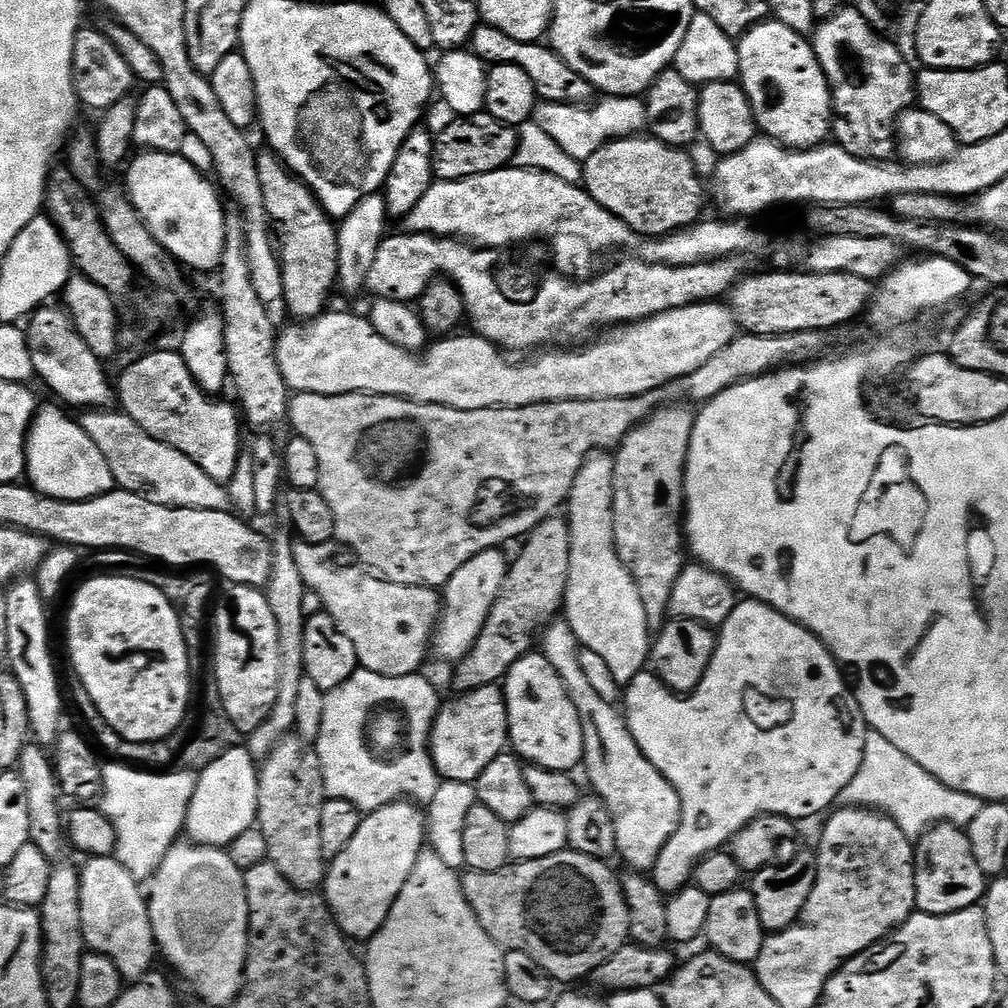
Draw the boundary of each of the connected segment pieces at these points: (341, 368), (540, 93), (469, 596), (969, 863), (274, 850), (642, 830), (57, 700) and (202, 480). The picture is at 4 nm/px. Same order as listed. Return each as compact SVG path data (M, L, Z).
M705 302L666 310L657 316L638 320L635 324L622 324L607 329L588 342L593 344L585 343L571 350L544 350L539 354L517 359L520 361L512 364L513 357L505 349L475 334L453 334L429 343L427 348L417 353L407 352L402 346L394 346L394 342L382 338L382 334L374 330L371 319L364 317L363 320L352 312L332 311L325 311L323 316L317 316L315 320L289 323L279 333L276 342L278 366L282 370L282 378L286 378L293 393L341 396L363 392L365 396L393 396L454 410L517 408L542 402L630 398L646 394L669 384L679 376L694 374L698 366L704 365L713 354L718 354L718 350L730 346L732 339L738 335L736 316L727 303Z
M481 23L472 35L470 51L489 65L513 64L514 66L522 66L522 70L526 70L526 74L530 74L530 82L534 82L536 95L541 101L550 104L587 105L593 99L594 89L591 82L582 78L582 74L578 74L578 70L574 70L574 66L567 64L547 43L518 42L514 38L502 34L502 30L494 30L494 26Z
M488 548L482 554L474 554L466 566L462 566L448 579L442 589L442 607L440 610L440 623L436 625L436 634L432 637L430 645L434 656L440 660L452 660L458 662L474 646L478 634L482 634L482 626L486 626L486 618L494 606L494 602L500 596L502 586L508 577L509 557L503 556L500 548Z
M933 824L915 841L916 908L926 914L954 914L958 910L975 908L984 899L986 877L974 859L974 849L965 829L953 824Z
M290 734L273 750L272 755L259 765L258 775L258 810L256 824L266 834L268 850L267 863L274 865L278 874L303 892L315 892L323 889L324 877L328 875L329 861L322 854L322 806L329 799L324 789L322 778L322 762L318 758L315 747L299 735Z
M557 618L543 629L542 655L558 670L570 700L578 710L584 735L583 771L588 771L588 780L592 783L591 791L606 802L610 818L614 818L614 830L618 833L616 847L619 859L624 859L633 872L651 873L658 862L658 854L678 830L682 806L674 786L666 782L662 773L648 761L646 754L638 750L634 734L630 734L624 720L623 711L616 704L606 702L594 691L594 685L586 678L582 670L580 657L582 645L569 626L567 619Z
M21 578L6 592L6 626L8 627L8 654L12 660L11 672L16 675L26 694L26 706L32 723L31 735L35 743L48 750L55 745L62 731L60 715L64 712L64 700L60 697L60 680L56 677L56 664L48 649L48 612L46 602L38 590L35 579Z
M88 410L83 413L82 423L86 434L102 450L116 479L116 488L138 494L150 502L158 502L167 508L197 508L227 512L230 508L228 489L214 482L198 462L190 462L182 450L158 442L120 410Z

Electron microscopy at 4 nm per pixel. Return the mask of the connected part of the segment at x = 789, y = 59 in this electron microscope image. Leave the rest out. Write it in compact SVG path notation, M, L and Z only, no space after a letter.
M769 18L763 20L761 24L756 24L743 36L739 37L736 49L738 50L738 62L740 63L740 74L738 83L748 96L748 101L752 107L752 113L756 115L756 127L769 140L775 140L777 144L782 144L786 148L814 148L829 139L832 131L832 92L828 88L828 79L814 54L811 43L801 33L790 30L790 26L783 24L781 20Z

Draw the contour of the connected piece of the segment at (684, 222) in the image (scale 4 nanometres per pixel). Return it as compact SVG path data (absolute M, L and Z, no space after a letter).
M646 134L608 141L583 161L581 179L585 191L600 206L626 222L638 236L668 236L697 223L704 214L702 184L686 152Z

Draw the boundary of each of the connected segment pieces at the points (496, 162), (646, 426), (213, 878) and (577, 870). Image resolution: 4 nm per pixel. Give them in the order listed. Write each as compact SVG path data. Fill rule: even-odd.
M486 110L471 116L457 118L442 134L434 138L432 145L432 171L436 180L461 180L474 174L486 174L509 167L516 159L516 147L520 141L517 129L498 122Z
M673 402L651 412L630 434L626 434L624 443L614 452L614 542L618 558L634 578L638 594L642 594L642 607L646 609L646 618L653 629L664 627L669 615L668 603L674 582L686 563L686 537L682 517L684 515L684 471L688 465L690 438L696 425L697 413L687 403Z
M177 842L156 871L152 886L148 913L162 956L188 979L189 986L206 1003L235 1005L240 991L244 989L244 967L248 964L248 903L244 872L234 866L224 848Z
M565 850L558 854L550 854L546 858L538 858L537 860L521 860L519 862L509 862L504 868L494 870L493 872L475 872L465 871L460 876L460 885L464 888L464 894L468 901L472 903L474 914L478 918L478 922L486 930L486 934L490 934L490 938L499 944L501 949L510 952L521 952L522 954L530 954L530 958L534 958L534 962L538 962L538 966L542 966L542 970L546 970L552 975L553 981L560 980L580 980L583 976L591 977L598 966L605 964L608 959L616 953L616 951L629 943L630 940L630 910L628 909L628 899L624 896L623 883L614 873L608 869L609 865L605 861L598 858L590 858L586 854L578 854L571 850Z

